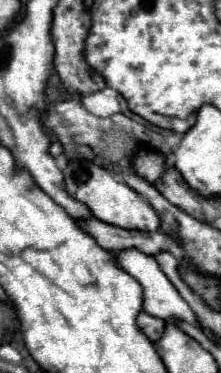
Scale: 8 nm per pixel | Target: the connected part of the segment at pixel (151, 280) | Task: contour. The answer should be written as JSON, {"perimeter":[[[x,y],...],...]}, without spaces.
{"perimeter":[[[124,249],[124,251],[118,251],[116,253],[116,259],[118,259],[118,265],[126,271],[126,273],[130,273],[140,285],[142,285],[142,289],[144,289],[144,311],[146,313],[150,313],[150,315],[154,315],[154,317],[160,317],[160,319],[164,319],[164,321],[178,321],[178,319],[182,319],[182,321],[188,321],[188,323],[194,323],[196,325],[196,317],[194,317],[194,313],[192,313],[192,309],[188,307],[188,303],[178,295],[178,291],[176,291],[176,287],[168,281],[168,277],[160,271],[160,267],[158,267],[158,263],[156,263],[156,259],[152,257],[152,255],[146,255],[146,253],[140,253],[138,249]]]}

